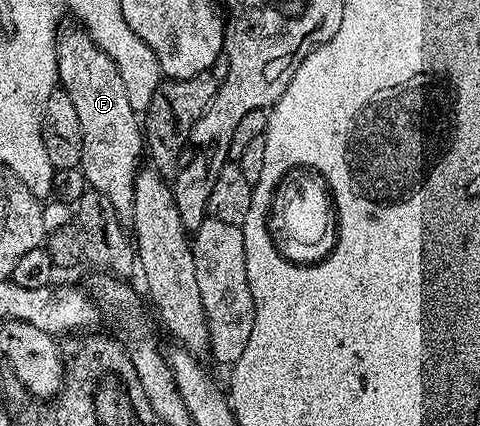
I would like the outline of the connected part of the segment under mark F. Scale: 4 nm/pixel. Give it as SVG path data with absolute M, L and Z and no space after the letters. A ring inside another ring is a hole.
M73 25L70 31L62 30L57 40L57 81L60 90L71 97L83 129L80 169L86 184L103 193L118 215L132 216L133 182L142 166L141 155L143 159L143 127L127 97L127 85L123 85L115 61L107 57L88 31Z

